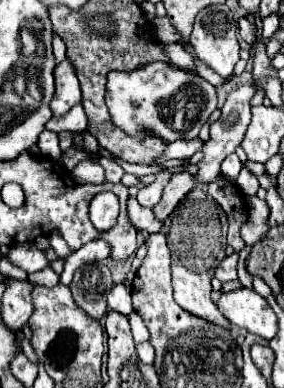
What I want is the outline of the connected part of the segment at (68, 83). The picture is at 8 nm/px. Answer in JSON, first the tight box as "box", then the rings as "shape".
{"box":[50,59,82,117],"shape":[[[64,59],[62,63],[56,65],[54,77],[56,77],[56,93],[54,93],[50,107],[54,115],[58,117],[58,115],[68,113],[80,101],[82,95],[80,95],[78,77],[76,77],[76,71],[70,59]]]}

